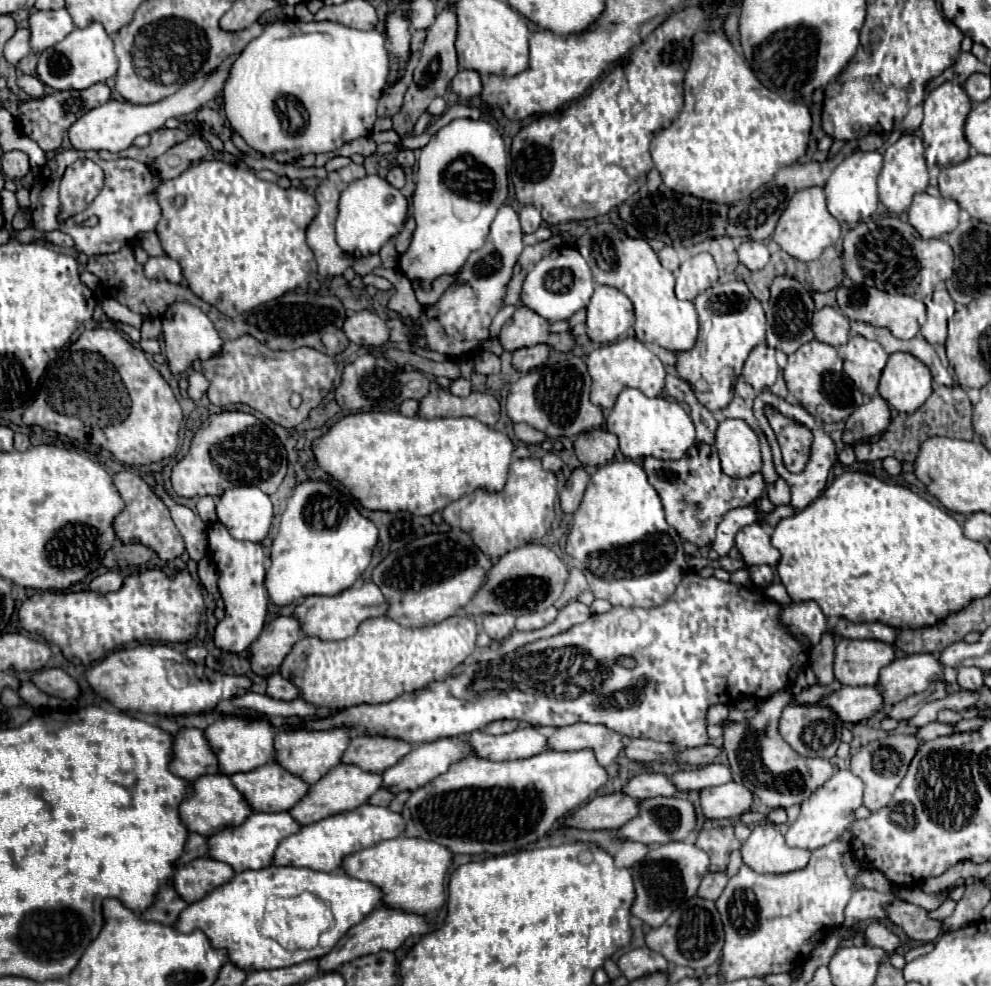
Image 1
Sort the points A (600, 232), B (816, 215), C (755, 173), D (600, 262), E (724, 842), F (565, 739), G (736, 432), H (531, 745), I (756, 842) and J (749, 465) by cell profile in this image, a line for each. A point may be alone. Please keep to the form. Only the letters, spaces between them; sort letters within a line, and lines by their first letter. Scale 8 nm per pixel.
A D
B
C
E
F
G J
H
I

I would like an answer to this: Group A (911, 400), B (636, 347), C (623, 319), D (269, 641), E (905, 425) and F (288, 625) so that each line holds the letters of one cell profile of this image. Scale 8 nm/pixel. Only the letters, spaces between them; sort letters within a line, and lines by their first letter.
A
B
C
D F
E

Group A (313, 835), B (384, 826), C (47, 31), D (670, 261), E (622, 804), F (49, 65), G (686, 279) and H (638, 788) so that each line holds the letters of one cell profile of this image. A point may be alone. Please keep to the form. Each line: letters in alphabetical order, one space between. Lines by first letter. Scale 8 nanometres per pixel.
A B
C
D
E
F
G
H

